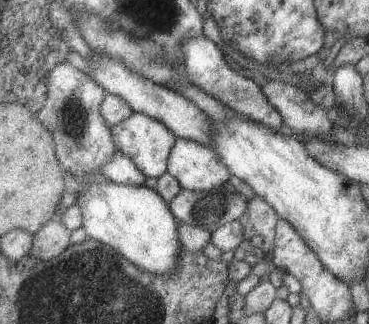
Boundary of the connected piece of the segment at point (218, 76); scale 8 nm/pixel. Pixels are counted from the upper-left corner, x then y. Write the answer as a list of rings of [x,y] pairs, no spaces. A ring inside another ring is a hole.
[[[205,36],[191,38],[181,44],[183,48],[183,68],[187,72],[187,81],[195,85],[203,93],[223,104],[227,108],[247,116],[249,120],[265,124],[272,130],[279,130],[282,125],[281,116],[266,102],[261,90],[254,80],[236,74],[224,61],[220,50]]]

